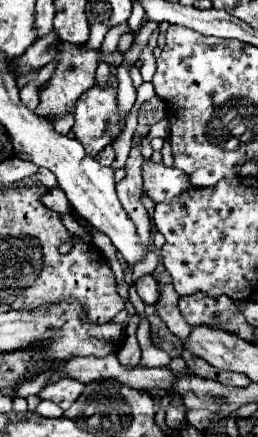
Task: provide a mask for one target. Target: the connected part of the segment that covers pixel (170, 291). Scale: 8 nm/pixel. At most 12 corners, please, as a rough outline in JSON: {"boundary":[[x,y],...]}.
{"boundary":[[167,271],[161,273],[159,317],[184,341],[191,326],[177,307],[179,295]]}

